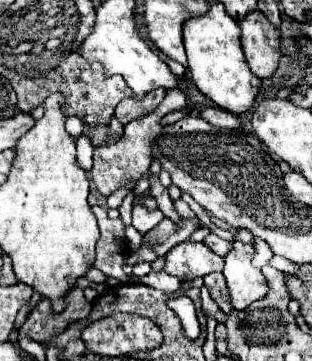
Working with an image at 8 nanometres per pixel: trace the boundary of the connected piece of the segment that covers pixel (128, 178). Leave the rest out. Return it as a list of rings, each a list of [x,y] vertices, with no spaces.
[[[166,91],[166,97],[164,101],[158,105],[158,109],[152,113],[152,115],[146,115],[140,119],[131,121],[124,126],[124,133],[122,139],[114,145],[108,145],[108,147],[98,147],[94,149],[94,167],[90,171],[92,175],[92,181],[96,183],[96,189],[108,197],[112,195],[118,187],[122,187],[122,183],[138,183],[140,175],[146,173],[150,169],[150,163],[152,163],[152,157],[150,157],[150,145],[154,143],[154,139],[158,137],[162,125],[160,125],[160,119],[170,113],[170,111],[178,111],[180,107],[186,105],[186,95],[182,91]]]

